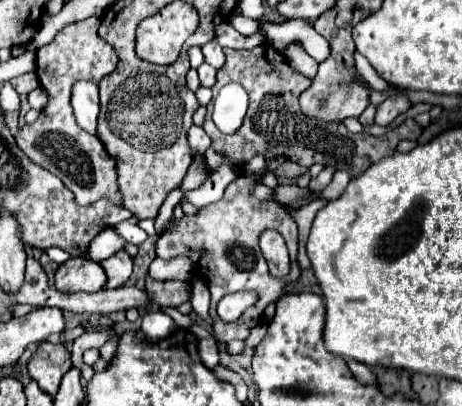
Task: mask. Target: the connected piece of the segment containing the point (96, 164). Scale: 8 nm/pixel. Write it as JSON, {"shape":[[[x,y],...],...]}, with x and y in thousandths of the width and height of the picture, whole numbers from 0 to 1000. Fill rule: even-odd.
{"shape":[[[203,39],[177,54],[147,59],[134,79],[121,84],[121,94],[108,108],[91,113],[78,128],[78,182],[91,217],[104,227],[104,256],[87,276],[87,291],[74,305],[56,305],[35,335],[39,365],[69,399],[126,433],[160,473],[160,493],[173,507],[203,502],[221,488],[247,502],[264,498],[247,394],[238,389],[238,379],[225,369],[221,350],[208,335],[186,330],[186,320],[177,320],[165,305],[152,261],[152,222],[165,197],[182,192],[212,207],[229,182],[247,177],[255,158],[255,138],[247,118],[234,113],[208,84],[212,64],[216,49]]]}

